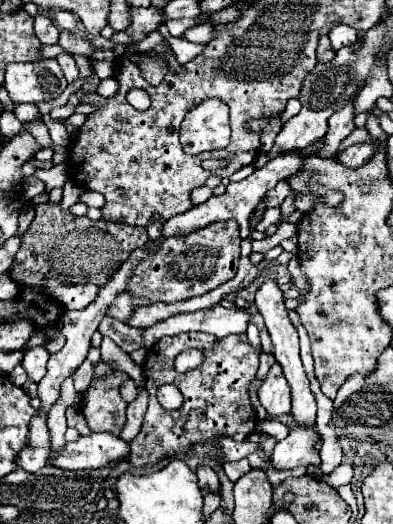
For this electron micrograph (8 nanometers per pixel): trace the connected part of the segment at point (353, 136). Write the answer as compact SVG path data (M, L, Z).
M356 128L345 140L342 141L339 149L337 150L337 154L335 154L333 158L337 160L337 158L339 158L339 154L341 154L341 152L347 147L353 145L353 143L369 143L371 145L376 145L377 141L370 136L365 128Z

